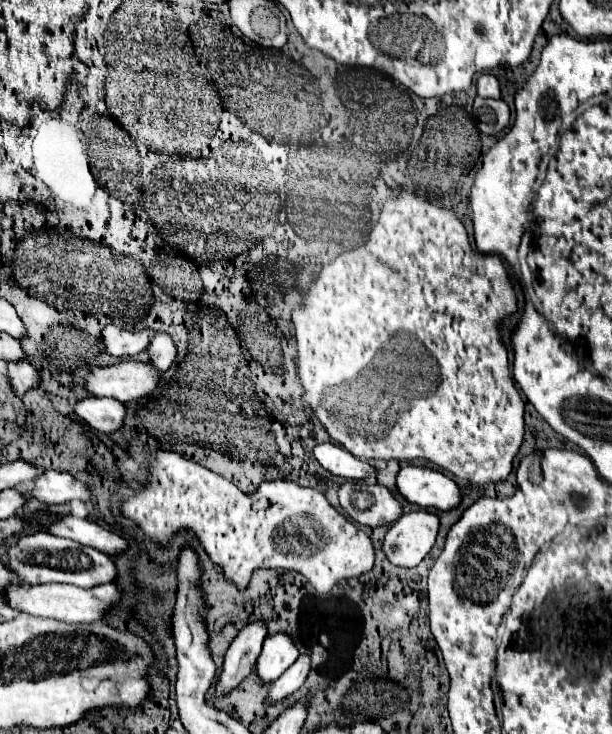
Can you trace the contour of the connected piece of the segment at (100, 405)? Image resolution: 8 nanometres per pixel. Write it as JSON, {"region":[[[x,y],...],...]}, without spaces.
{"region":[[[87,398],[77,402],[75,414],[93,430],[113,434],[123,428],[127,406],[117,398]]]}

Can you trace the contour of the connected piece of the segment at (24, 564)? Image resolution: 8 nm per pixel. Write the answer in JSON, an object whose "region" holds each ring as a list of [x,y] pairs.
{"region":[[[37,532],[19,538],[19,542],[9,548],[9,568],[29,584],[65,582],[65,584],[89,588],[117,580],[117,566],[109,554],[49,532]]]}

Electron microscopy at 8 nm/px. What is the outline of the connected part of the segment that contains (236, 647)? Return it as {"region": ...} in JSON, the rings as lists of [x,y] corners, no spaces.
{"region":[[[255,618],[251,624],[241,628],[233,644],[225,654],[223,672],[217,682],[217,696],[233,690],[241,684],[243,678],[249,676],[253,670],[257,656],[261,652],[261,644],[267,636],[267,622],[263,618]]]}

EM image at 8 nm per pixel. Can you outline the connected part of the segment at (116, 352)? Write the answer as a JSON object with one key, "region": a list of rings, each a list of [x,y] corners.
{"region":[[[111,324],[103,328],[103,344],[111,356],[135,356],[149,346],[149,330],[123,330]]]}

